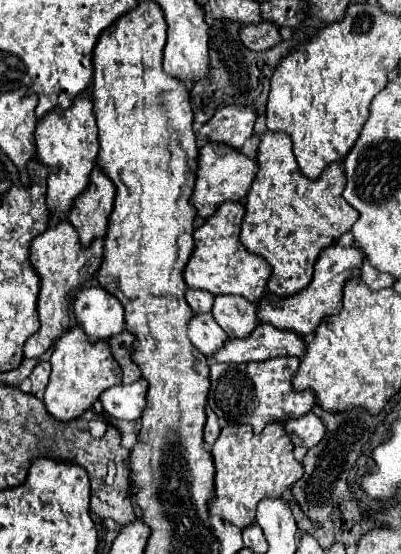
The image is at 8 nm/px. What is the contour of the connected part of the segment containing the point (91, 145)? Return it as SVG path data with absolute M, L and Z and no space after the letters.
M81 92L67 110L55 108L47 112L47 116L41 118L37 124L35 144L39 162L47 164L51 170L47 178L47 206L53 216L63 214L73 206L75 198L87 188L89 174L99 154L97 118L93 112L93 100L89 92Z

